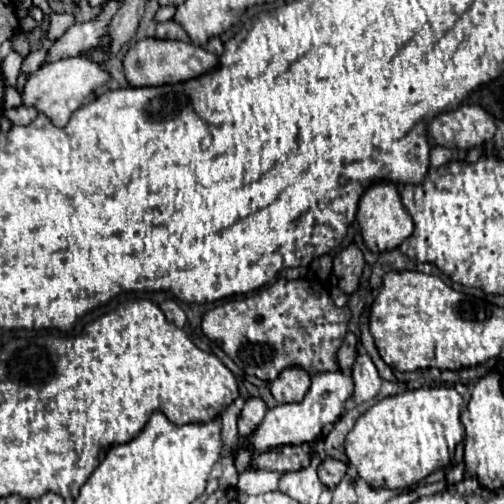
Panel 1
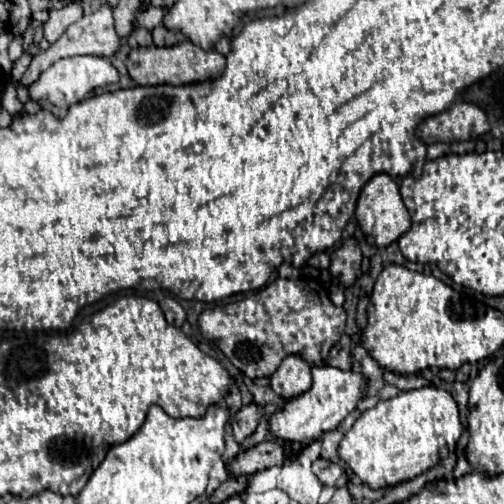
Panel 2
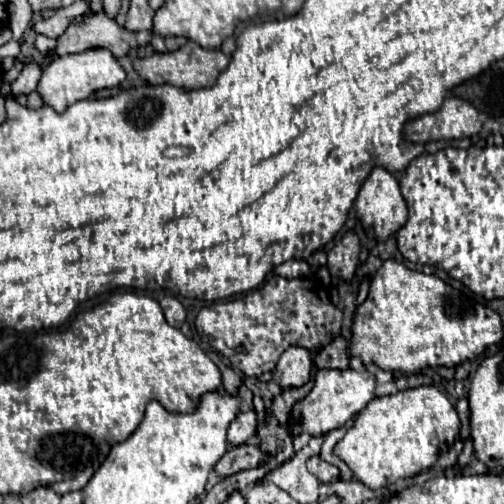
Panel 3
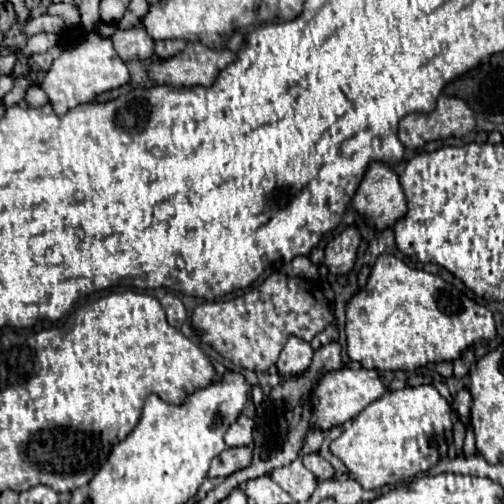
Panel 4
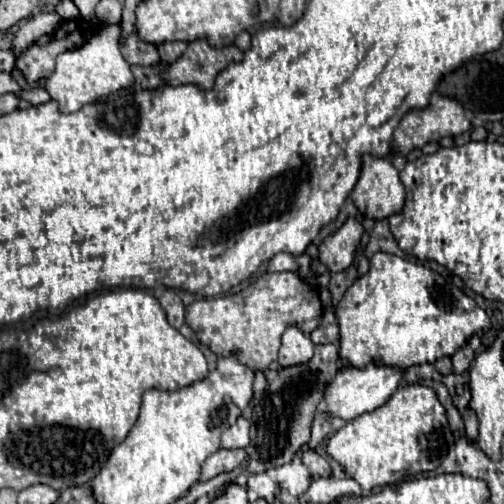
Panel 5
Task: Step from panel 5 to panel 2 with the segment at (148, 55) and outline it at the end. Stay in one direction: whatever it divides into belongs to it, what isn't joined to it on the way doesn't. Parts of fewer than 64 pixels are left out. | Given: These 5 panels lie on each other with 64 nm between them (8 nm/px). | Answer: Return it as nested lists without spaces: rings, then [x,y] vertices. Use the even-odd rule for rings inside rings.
[[[104,4],[104,6],[100,6],[94,14],[82,16],[78,22],[70,24],[70,26],[66,28],[66,32],[64,32],[54,44],[50,44],[48,50],[44,50],[44,52],[40,52],[38,56],[34,56],[32,62],[30,62],[30,66],[28,66],[28,70],[26,70],[24,76],[20,78],[20,84],[24,84],[24,86],[28,88],[32,82],[38,80],[38,76],[40,76],[50,64],[54,64],[54,62],[60,60],[60,58],[80,56],[80,54],[96,54],[96,56],[112,58],[112,56],[120,50],[120,46],[122,46],[122,40],[120,40],[120,36],[118,36],[116,30],[114,30],[112,8],[110,8],[108,4]]]

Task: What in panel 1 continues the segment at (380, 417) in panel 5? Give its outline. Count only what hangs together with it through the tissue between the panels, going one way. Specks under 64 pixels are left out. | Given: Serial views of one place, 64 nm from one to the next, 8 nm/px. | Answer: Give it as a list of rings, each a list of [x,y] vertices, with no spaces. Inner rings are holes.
[[[418,388],[386,396],[368,408],[364,416],[360,416],[360,420],[354,424],[352,432],[348,432],[348,440],[344,440],[346,458],[356,468],[358,476],[372,488],[410,488],[452,460],[456,444],[460,444],[464,438],[460,408],[462,396],[454,388]]]

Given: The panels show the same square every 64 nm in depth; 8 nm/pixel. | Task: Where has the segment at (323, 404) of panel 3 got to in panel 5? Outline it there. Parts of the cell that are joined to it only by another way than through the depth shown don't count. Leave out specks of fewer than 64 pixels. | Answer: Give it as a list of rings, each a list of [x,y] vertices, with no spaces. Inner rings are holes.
[[[370,362],[364,370],[360,368],[342,368],[336,376],[334,382],[328,384],[326,392],[324,392],[324,400],[326,400],[326,410],[334,416],[334,418],[342,418],[342,420],[352,420],[360,414],[366,412],[374,412],[376,408],[384,406],[386,400],[392,396],[392,392],[400,386],[404,378],[404,372],[396,366],[386,366],[386,364],[376,364]]]

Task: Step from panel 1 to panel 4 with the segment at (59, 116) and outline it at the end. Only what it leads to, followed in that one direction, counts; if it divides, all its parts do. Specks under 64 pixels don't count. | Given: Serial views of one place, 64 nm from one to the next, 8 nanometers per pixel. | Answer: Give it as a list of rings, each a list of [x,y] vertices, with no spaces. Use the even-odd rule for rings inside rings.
[[[90,32],[82,44],[64,50],[54,60],[52,68],[44,74],[40,88],[48,94],[50,104],[54,106],[54,112],[58,116],[64,116],[70,110],[70,106],[76,108],[80,104],[86,104],[102,92],[108,92],[108,90],[128,84],[128,80],[130,80],[128,68],[122,62],[122,58],[118,56],[118,52],[114,50],[112,38],[102,36],[98,32]]]

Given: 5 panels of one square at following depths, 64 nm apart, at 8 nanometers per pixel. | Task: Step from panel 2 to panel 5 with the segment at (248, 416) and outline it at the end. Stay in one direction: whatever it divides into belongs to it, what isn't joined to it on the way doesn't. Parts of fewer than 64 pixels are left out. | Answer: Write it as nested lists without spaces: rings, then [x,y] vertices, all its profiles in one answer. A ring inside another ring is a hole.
[[[238,418],[220,438],[220,444],[222,448],[246,448],[250,444],[250,438],[248,438],[248,430],[250,430],[250,422],[246,418]]]

